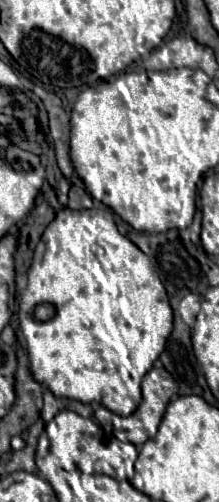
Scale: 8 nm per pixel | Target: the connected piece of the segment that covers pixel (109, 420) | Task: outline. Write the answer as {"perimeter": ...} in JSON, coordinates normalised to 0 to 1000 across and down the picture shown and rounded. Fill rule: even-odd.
{"perimeter":[[[689,735],[662,751],[653,751],[653,763],[644,763],[644,775],[653,775],[653,799],[635,803],[626,819],[598,823],[589,829],[543,829],[507,819],[489,819],[479,811],[452,811],[434,819],[434,831],[461,847],[479,851],[516,851],[525,863],[516,869],[557,880],[594,880],[616,890],[644,890],[680,871],[699,871],[717,863],[717,851],[735,843],[735,831],[753,823],[753,811],[772,803],[772,795],[799,787],[808,779],[808,759],[753,739],[753,735]]]}

